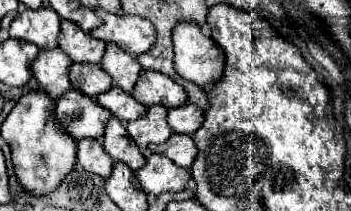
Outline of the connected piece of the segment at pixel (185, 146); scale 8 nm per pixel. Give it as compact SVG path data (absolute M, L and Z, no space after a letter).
M172 135L168 141L160 143L160 145L150 145L148 147L150 153L160 153L166 155L170 161L174 161L178 167L190 169L192 161L196 159L196 145L192 141L192 137L188 135Z

